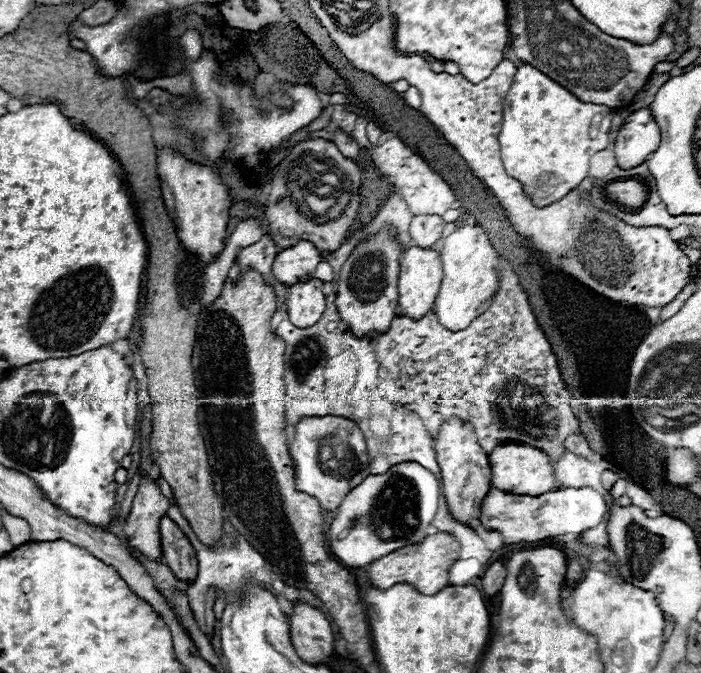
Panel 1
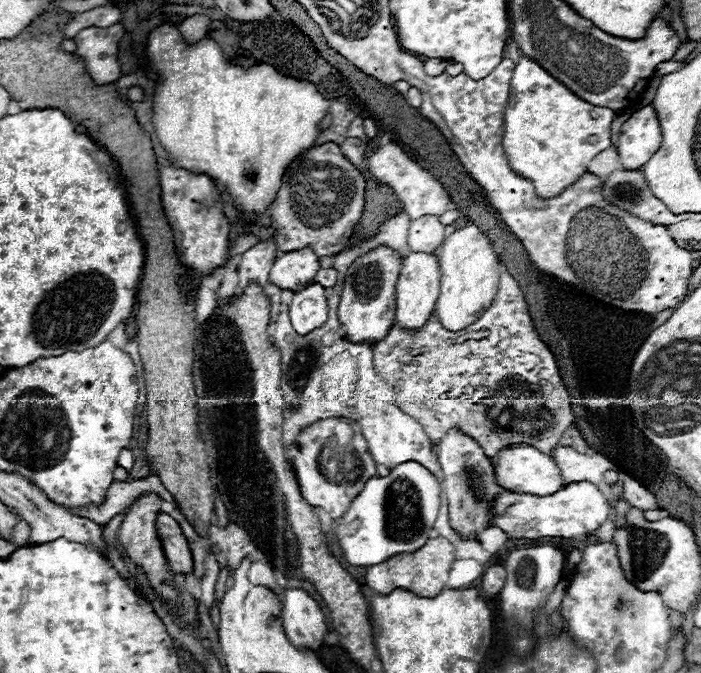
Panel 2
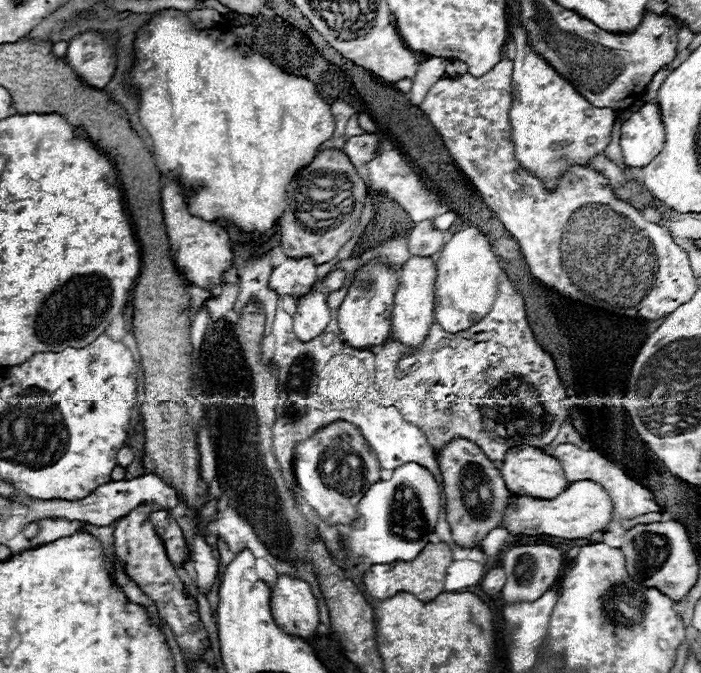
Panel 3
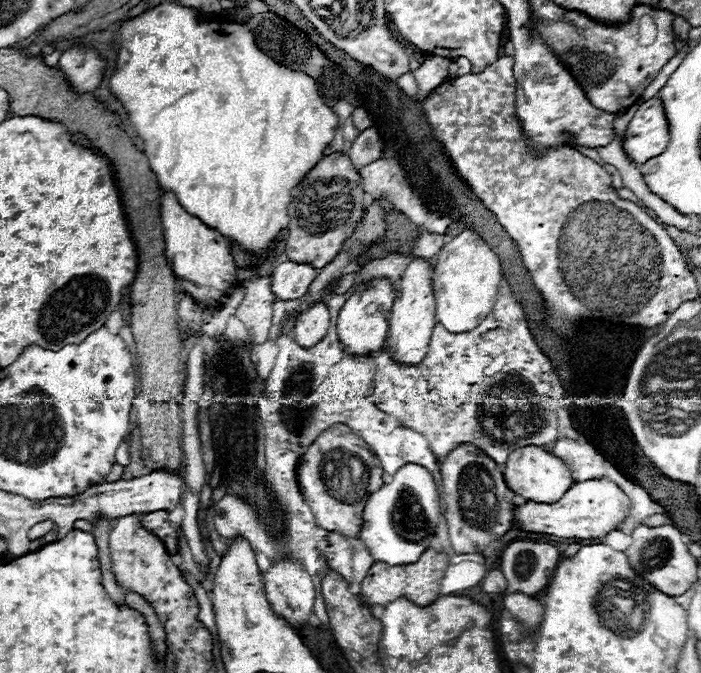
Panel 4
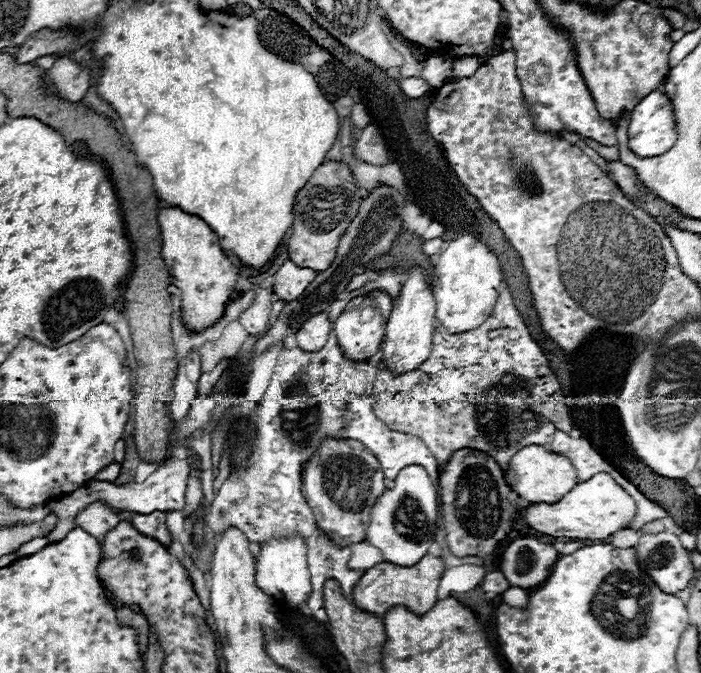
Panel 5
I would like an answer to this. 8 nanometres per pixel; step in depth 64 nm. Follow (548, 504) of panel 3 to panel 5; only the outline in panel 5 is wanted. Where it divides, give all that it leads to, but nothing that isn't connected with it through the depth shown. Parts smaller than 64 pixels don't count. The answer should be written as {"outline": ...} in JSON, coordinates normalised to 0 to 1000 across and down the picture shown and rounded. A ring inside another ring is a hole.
{"outline":[[[856,701],[847,710],[822,719],[802,743],[790,749],[756,749],[748,758],[748,773],[756,785],[782,796],[810,796],[827,802],[859,802],[899,782],[907,764],[907,749],[899,734],[882,722],[870,704]]]}

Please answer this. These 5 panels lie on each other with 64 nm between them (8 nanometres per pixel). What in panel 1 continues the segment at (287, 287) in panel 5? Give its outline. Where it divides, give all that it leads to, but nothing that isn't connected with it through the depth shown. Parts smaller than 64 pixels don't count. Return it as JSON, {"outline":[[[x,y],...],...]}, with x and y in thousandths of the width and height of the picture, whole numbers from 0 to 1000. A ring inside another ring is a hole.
{"outline":[[[431,357],[422,366],[397,374],[388,392],[388,407],[397,419],[408,425],[419,425],[425,419],[442,416],[456,389],[459,389],[459,380],[448,368],[448,363]]]}

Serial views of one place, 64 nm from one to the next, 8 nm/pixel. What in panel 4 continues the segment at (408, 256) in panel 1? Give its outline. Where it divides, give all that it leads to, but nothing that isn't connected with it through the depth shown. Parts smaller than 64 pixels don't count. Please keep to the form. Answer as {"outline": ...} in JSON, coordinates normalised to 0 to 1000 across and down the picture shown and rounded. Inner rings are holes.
{"outline":[[[591,383],[579,395],[579,404],[571,416],[571,425],[568,425],[568,434],[562,443],[562,455],[559,455],[556,473],[553,473],[553,499],[551,499],[548,517],[551,517],[551,523],[556,523],[556,529],[565,538],[579,541],[579,544],[593,544],[605,535],[605,529],[611,523],[616,487],[622,484],[619,461],[622,461],[622,449],[619,449],[619,437],[616,437],[616,395],[602,383]]]}

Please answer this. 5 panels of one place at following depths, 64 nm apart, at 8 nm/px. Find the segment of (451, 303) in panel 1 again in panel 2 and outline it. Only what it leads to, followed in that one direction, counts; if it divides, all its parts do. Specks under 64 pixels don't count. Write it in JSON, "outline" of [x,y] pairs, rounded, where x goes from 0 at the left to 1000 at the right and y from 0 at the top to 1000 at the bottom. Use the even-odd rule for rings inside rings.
{"outline":[[[670,333],[650,342],[633,357],[625,392],[628,392],[628,437],[622,446],[619,470],[636,490],[653,493],[676,481],[676,475],[682,475],[688,464],[699,458],[710,431],[713,386],[702,371],[702,363],[690,351],[690,345],[682,336]]]}

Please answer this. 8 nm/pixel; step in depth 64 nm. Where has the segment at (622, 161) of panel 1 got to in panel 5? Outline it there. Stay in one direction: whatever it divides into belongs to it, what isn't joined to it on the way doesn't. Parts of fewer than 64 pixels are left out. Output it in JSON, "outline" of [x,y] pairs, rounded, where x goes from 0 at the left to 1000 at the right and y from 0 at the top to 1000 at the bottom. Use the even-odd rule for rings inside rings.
{"outline":[[[933,134],[910,152],[896,184],[896,205],[899,223],[913,235],[939,232],[961,217],[967,193],[961,160],[950,140]]]}

